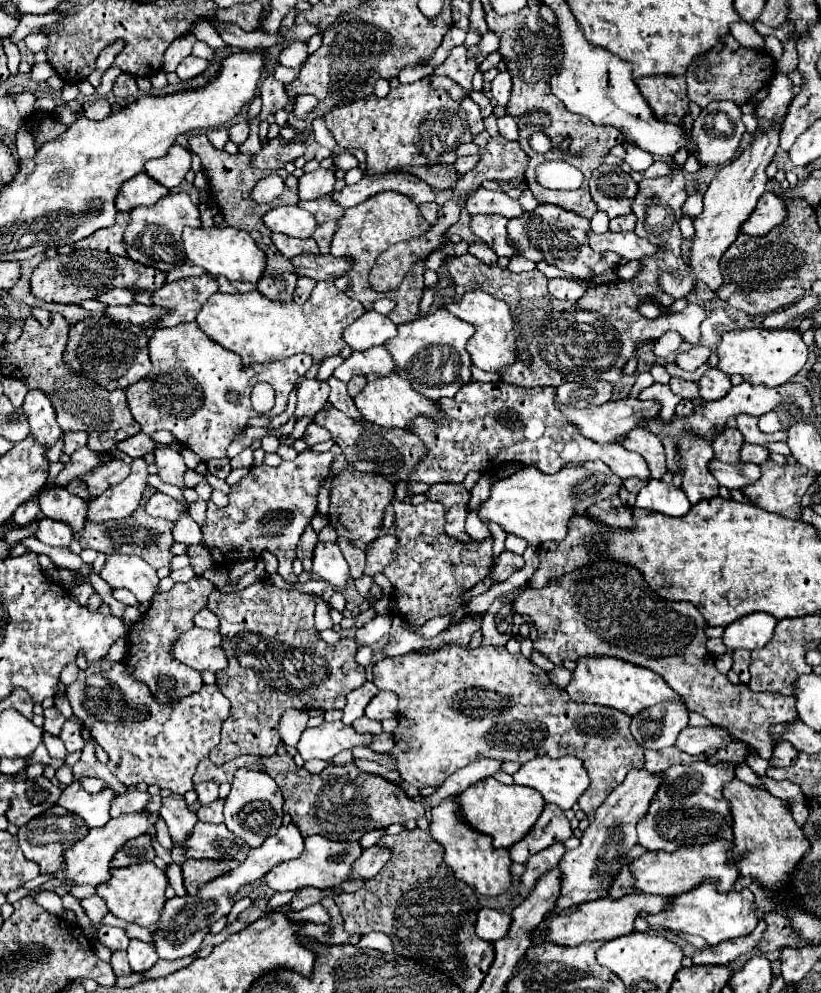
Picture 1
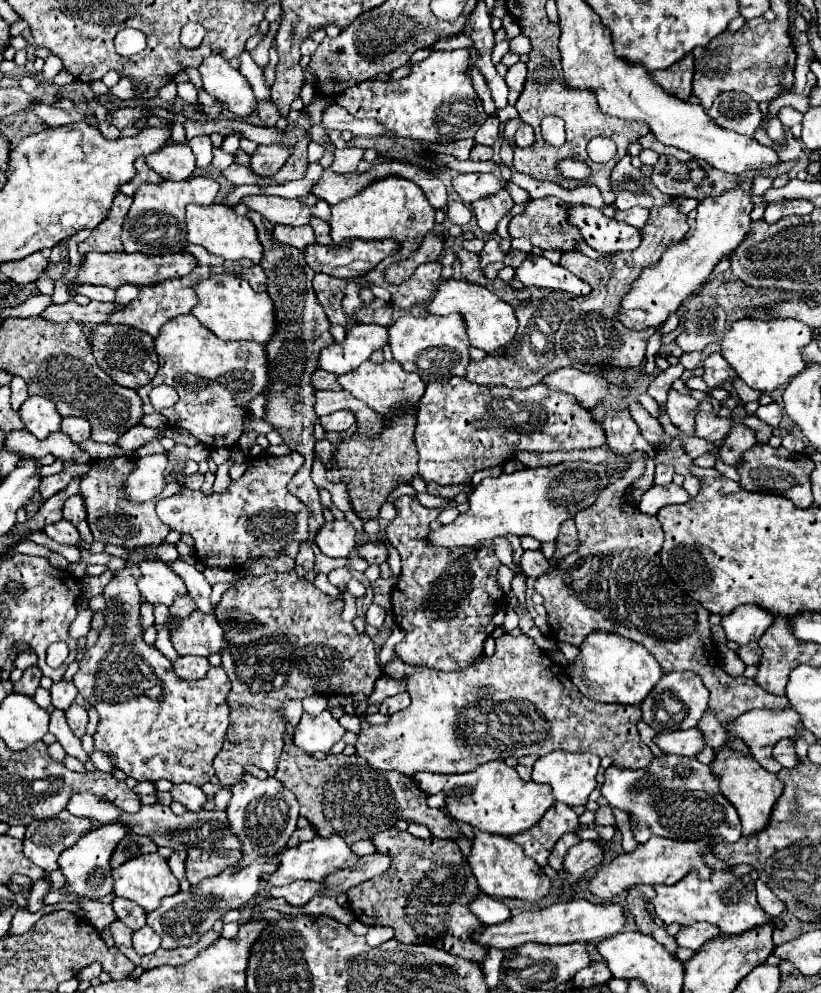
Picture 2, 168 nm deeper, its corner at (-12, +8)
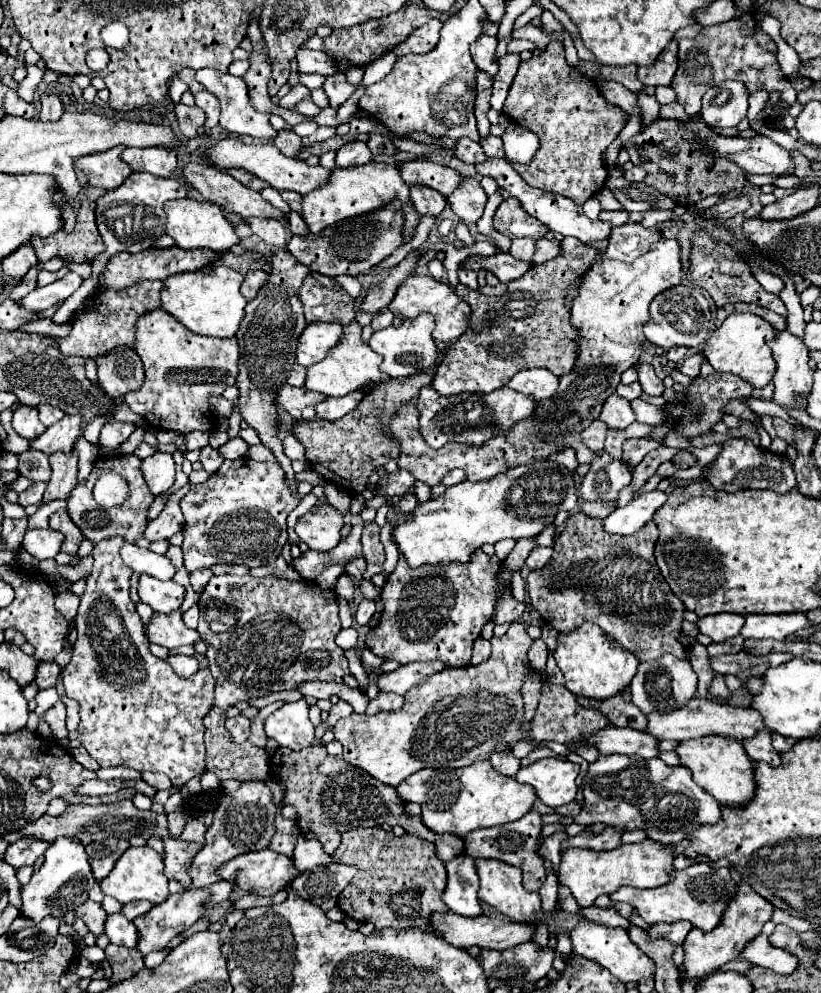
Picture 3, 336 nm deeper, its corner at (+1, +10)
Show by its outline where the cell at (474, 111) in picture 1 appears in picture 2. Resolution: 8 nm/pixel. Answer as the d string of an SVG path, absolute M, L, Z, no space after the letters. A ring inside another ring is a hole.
M488 116L486 122L480 126L480 130L476 132L474 140L480 142L480 144L492 146L496 142L496 138L498 138L498 124L500 124L498 122L498 116Z

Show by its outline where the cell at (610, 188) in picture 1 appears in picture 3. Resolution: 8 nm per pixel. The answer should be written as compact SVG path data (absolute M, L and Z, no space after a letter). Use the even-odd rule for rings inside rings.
M609 168L609 176L605 188L613 192L613 196L625 206L627 212L647 212L647 210L673 210L677 204L669 196L655 192L655 188L645 182L629 184L623 178L623 172L617 168Z

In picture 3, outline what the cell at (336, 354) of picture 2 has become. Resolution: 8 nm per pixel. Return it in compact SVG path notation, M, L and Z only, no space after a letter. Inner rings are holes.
M329 322L309 324L299 336L297 356L295 356L297 364L301 366L317 364L341 340L341 336L343 336L341 324L329 324Z

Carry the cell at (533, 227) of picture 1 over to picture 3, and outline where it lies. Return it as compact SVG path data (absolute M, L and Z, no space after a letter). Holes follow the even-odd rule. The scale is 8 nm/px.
M507 198L501 202L493 216L493 228L509 238L539 240L547 234L547 228L539 220L531 218L515 198Z

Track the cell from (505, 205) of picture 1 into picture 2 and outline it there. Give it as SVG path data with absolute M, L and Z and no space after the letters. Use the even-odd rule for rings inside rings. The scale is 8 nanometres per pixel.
M460 174L452 180L452 186L464 204L472 204L474 200L492 196L504 188L494 174Z

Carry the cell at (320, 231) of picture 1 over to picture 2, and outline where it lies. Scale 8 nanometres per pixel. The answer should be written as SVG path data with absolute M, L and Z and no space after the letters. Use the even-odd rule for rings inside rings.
M312 218L310 226L316 230L316 240L320 244L334 244L332 238L330 238L330 226L328 226L328 222L324 222L320 218Z

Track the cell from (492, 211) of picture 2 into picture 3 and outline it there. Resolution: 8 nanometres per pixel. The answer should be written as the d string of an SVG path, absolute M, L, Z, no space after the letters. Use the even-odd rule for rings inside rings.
M465 176L459 182L459 188L447 196L447 202L451 210L463 220L463 222L477 222L483 216L483 208L487 204L487 194L483 192L479 180Z

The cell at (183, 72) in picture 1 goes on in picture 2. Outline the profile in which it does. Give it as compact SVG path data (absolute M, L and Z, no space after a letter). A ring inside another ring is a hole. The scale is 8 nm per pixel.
M208 56L198 70L204 90L226 102L236 116L246 118L256 108L256 98L248 80L236 68L232 68L226 58Z

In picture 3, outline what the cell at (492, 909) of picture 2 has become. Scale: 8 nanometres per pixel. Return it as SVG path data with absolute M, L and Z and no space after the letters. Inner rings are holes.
M471 856L453 858L447 866L447 888L443 892L443 902L451 912L459 916L479 916L481 904L477 898L479 876Z

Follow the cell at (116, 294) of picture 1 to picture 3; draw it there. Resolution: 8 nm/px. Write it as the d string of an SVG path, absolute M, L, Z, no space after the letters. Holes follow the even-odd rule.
M67 272L61 280L47 284L47 286L41 286L41 288L35 288L31 294L23 296L21 300L15 300L15 304L19 304L25 310L41 312L41 310L51 308L57 302L69 298L81 286L81 282L83 280L75 272Z

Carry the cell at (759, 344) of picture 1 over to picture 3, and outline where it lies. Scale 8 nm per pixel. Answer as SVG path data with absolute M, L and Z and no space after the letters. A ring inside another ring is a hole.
M731 314L725 322L707 338L703 356L717 372L733 372L743 380L751 382L755 388L765 388L773 380L775 360L771 356L771 348L767 346L773 340L773 326L755 314Z

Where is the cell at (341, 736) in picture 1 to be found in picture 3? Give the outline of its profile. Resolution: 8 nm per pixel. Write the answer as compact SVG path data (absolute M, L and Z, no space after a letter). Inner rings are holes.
M305 700L283 704L265 720L265 734L283 748L303 750L311 746L315 728L309 720L309 704Z

